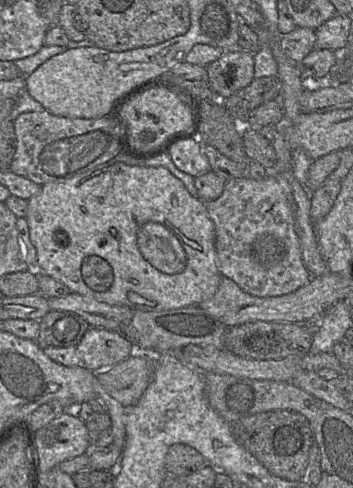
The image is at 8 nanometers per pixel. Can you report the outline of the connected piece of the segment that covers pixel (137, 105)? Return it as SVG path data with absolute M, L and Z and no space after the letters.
M164 88L150 89L125 100L117 111L126 146L135 153L146 153L164 144L168 138L191 125L189 110Z

